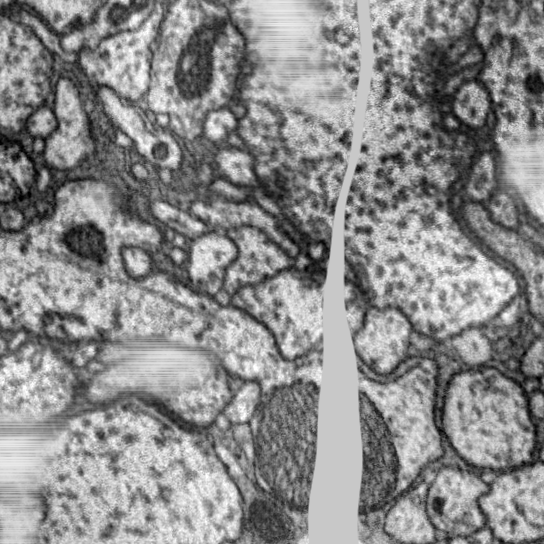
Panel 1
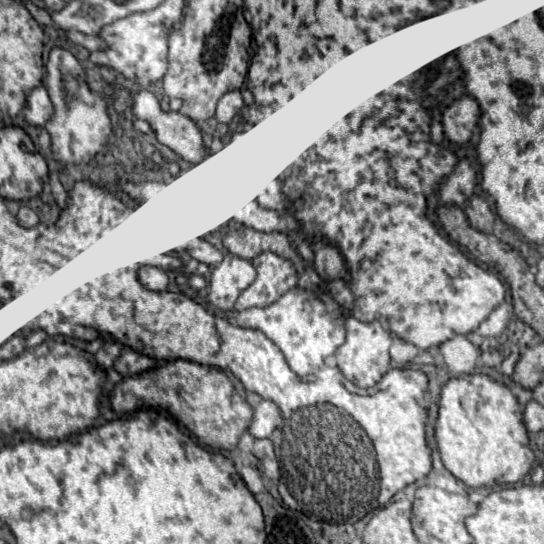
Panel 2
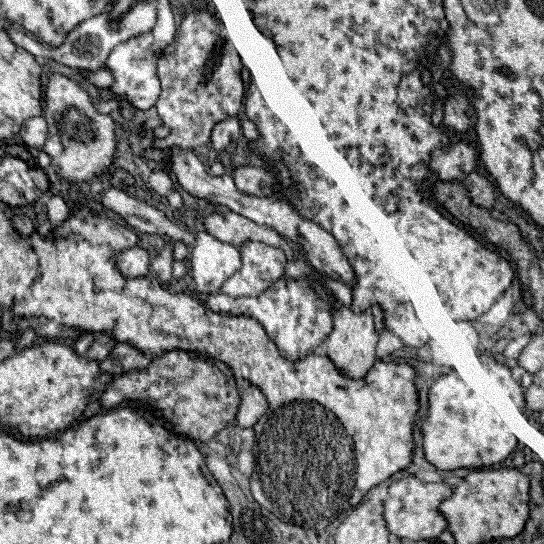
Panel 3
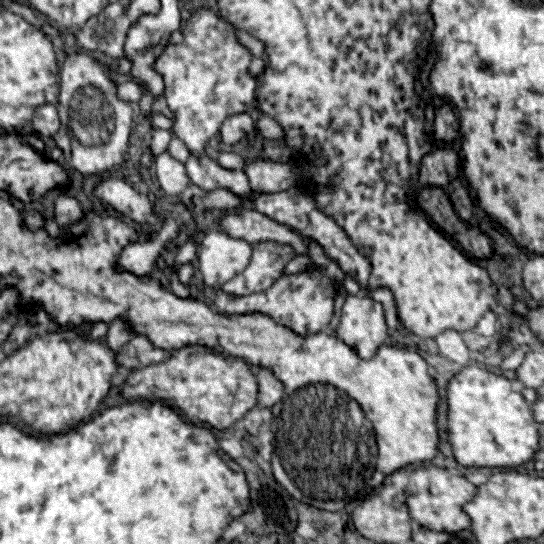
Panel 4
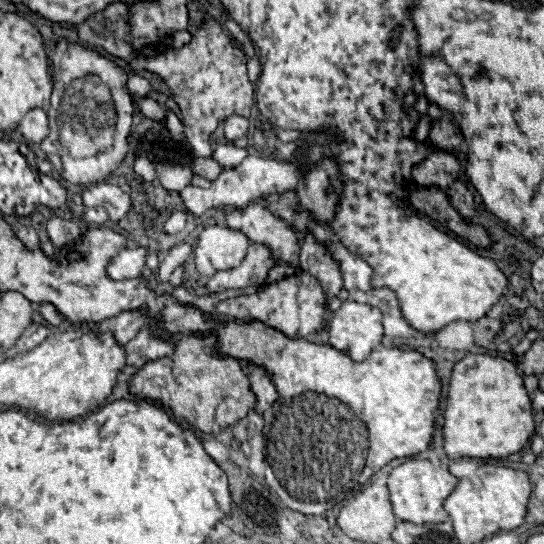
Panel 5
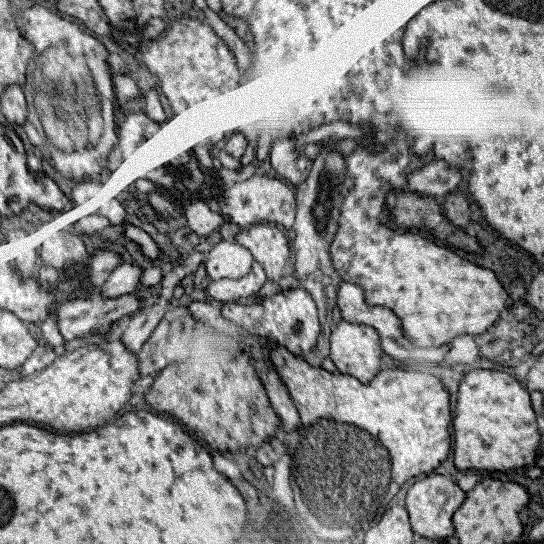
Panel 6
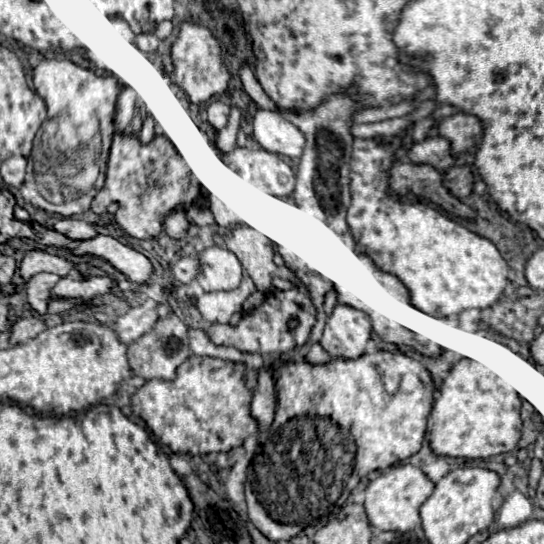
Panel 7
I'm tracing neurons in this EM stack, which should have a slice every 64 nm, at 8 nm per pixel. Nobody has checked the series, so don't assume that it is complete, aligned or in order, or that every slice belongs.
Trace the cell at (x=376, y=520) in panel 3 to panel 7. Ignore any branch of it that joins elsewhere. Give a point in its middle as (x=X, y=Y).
(x=345, y=538)

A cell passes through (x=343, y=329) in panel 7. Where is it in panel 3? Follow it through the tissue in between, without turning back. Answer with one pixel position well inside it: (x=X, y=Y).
(x=352, y=345)

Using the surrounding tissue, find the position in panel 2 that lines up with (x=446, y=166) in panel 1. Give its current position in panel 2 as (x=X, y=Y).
(x=435, y=174)

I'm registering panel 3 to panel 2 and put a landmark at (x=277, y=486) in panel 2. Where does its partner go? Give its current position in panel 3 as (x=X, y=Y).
(x=250, y=481)

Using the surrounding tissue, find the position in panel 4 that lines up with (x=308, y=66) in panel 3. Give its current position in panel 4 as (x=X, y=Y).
(x=306, y=73)

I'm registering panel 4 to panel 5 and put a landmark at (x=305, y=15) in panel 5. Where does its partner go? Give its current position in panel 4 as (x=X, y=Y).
(x=319, y=11)

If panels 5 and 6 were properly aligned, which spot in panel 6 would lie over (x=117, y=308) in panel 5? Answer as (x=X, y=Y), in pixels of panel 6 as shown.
(x=121, y=323)

